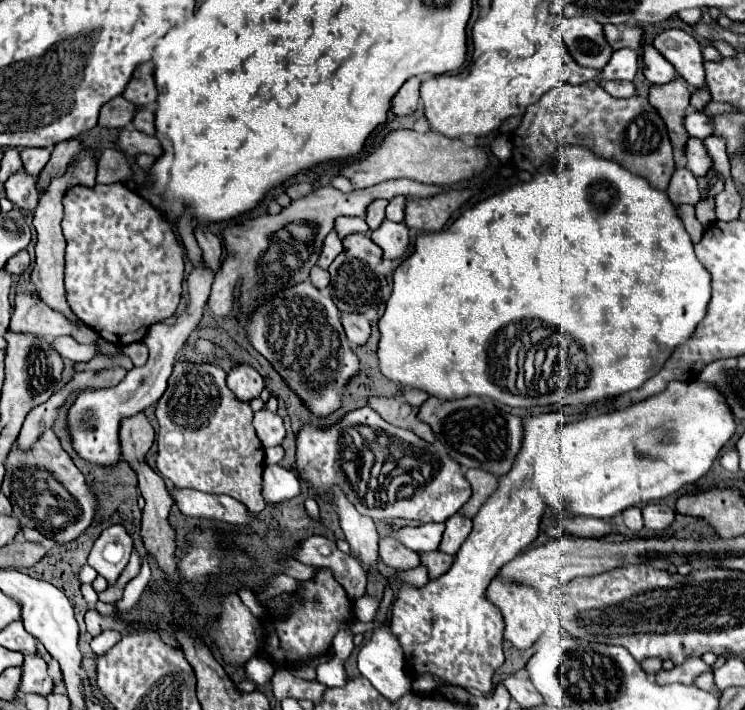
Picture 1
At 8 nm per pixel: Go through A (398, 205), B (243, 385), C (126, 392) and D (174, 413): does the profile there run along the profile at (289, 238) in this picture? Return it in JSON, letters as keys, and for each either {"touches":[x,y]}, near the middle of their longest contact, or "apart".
{"A":{"touches":[397,196]},"B":"apart","C":{"touches":[210,288]},"D":"apart"}

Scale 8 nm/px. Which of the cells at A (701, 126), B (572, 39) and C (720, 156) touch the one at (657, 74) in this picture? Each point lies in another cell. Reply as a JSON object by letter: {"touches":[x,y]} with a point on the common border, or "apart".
{"A":"apart","B":"apart","C":"apart"}

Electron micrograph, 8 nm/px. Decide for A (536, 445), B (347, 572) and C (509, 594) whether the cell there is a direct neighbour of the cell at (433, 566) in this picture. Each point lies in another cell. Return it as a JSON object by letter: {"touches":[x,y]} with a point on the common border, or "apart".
{"A":{"touches":[446,571]},"B":"apart","C":"apart"}

